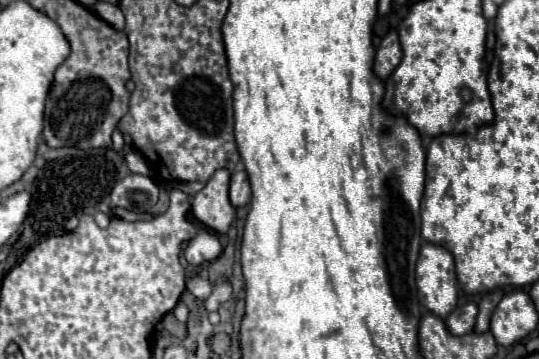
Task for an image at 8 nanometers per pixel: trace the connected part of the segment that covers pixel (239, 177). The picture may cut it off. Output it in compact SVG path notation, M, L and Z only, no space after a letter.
M243 169L241 171L233 171L229 197L231 197L233 207L243 207L243 205L249 203L249 199L251 199L251 185L249 185L249 177L247 177L247 173Z

